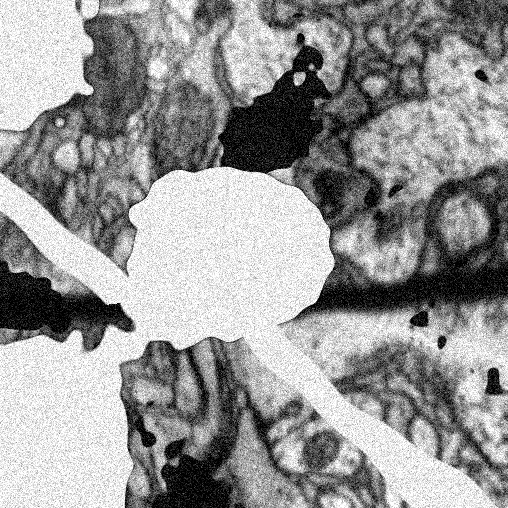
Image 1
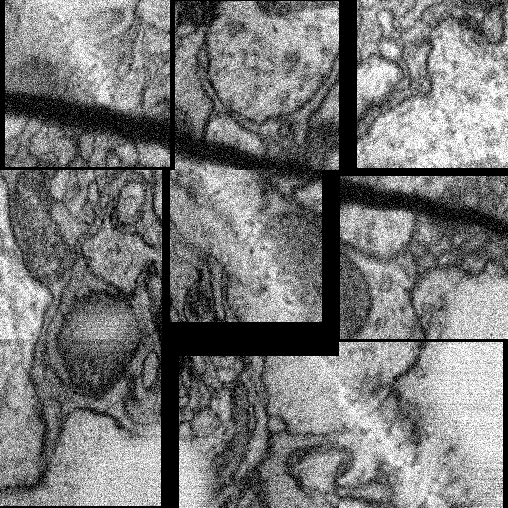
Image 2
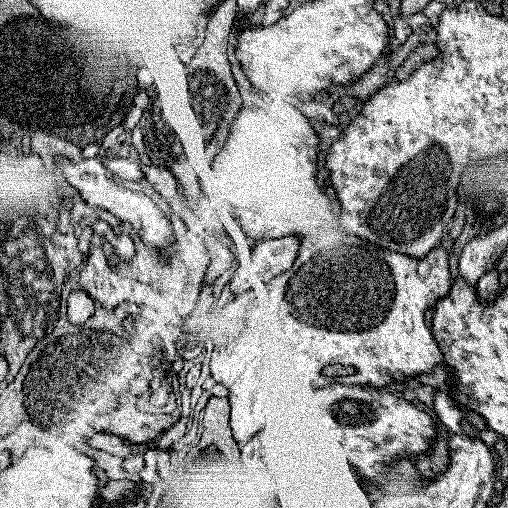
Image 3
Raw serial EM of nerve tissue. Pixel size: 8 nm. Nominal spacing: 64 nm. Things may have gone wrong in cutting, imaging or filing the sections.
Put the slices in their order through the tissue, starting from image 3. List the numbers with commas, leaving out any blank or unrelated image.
3, 1, 2

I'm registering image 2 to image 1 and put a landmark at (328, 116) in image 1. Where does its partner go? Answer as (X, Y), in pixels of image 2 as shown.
(305, 125)

